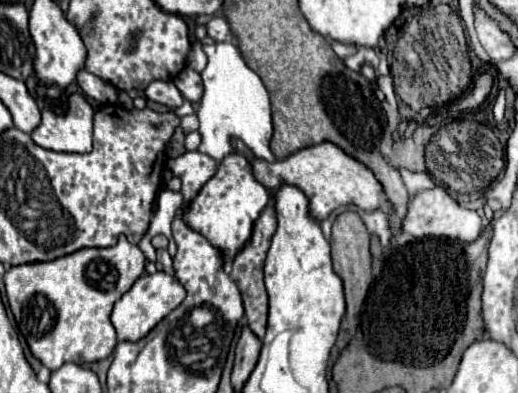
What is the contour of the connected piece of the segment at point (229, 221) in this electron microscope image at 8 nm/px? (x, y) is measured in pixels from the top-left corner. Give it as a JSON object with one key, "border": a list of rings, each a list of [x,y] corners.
{"border":[[[234,151],[218,161],[216,173],[202,185],[196,197],[182,205],[182,219],[190,229],[204,235],[208,243],[222,253],[222,257],[234,259],[236,253],[250,241],[254,223],[268,203],[270,193],[260,181],[256,181],[250,161],[246,155]]]}

